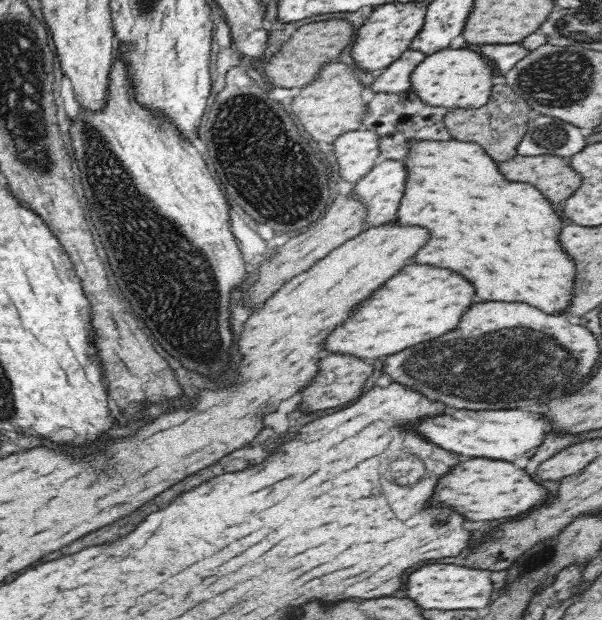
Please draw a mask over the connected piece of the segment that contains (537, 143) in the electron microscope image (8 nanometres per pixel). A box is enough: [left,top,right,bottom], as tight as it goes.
[518,115,586,157]

